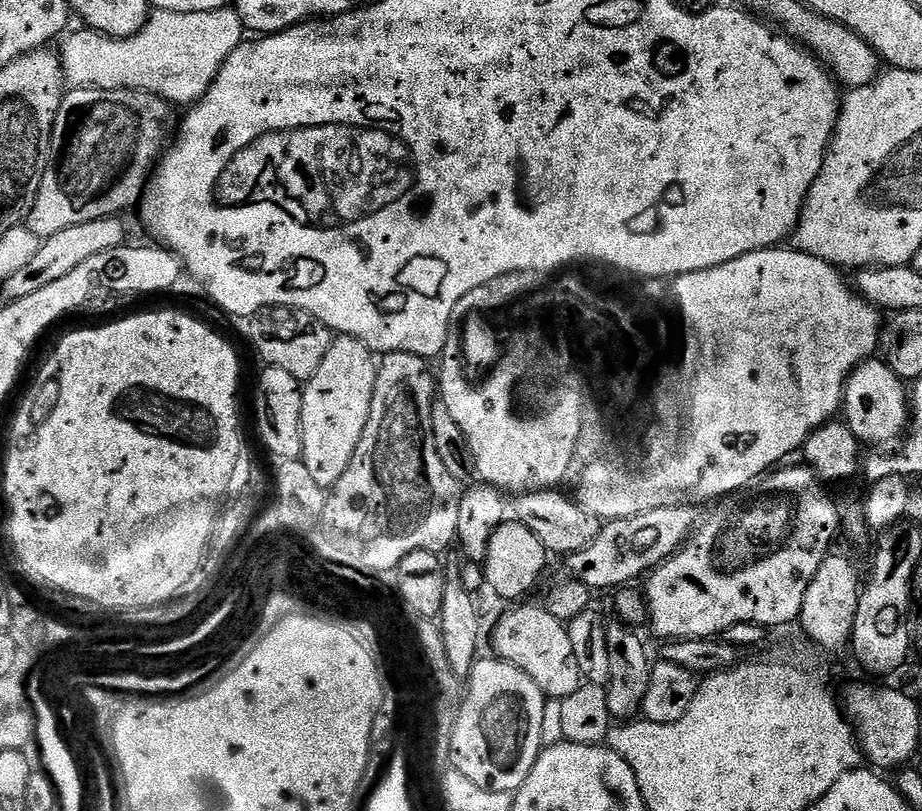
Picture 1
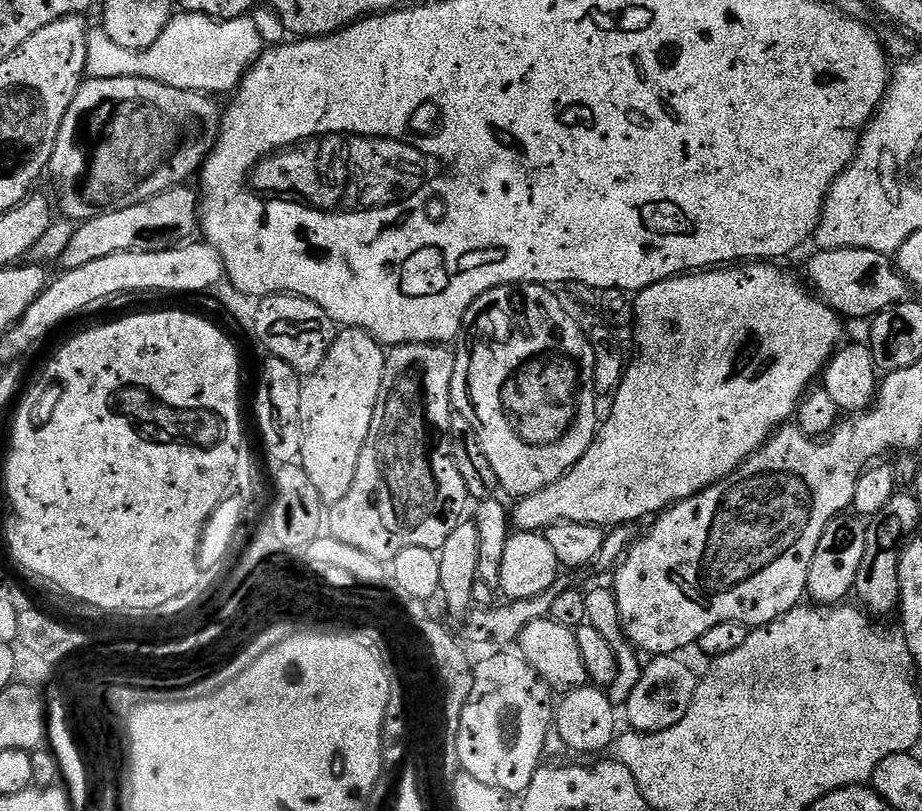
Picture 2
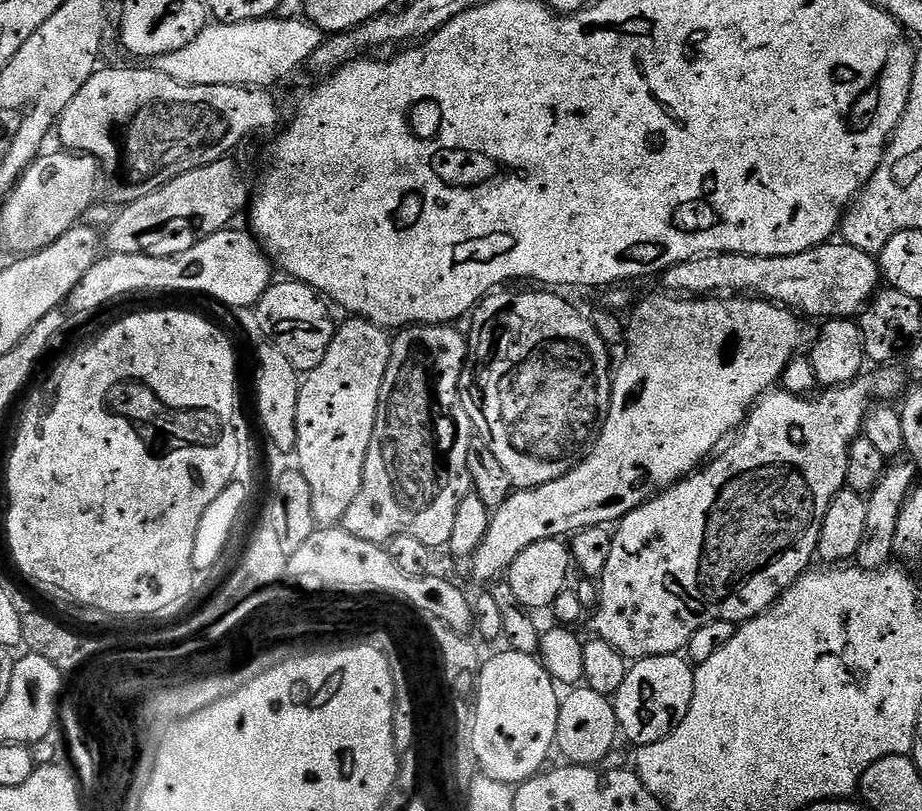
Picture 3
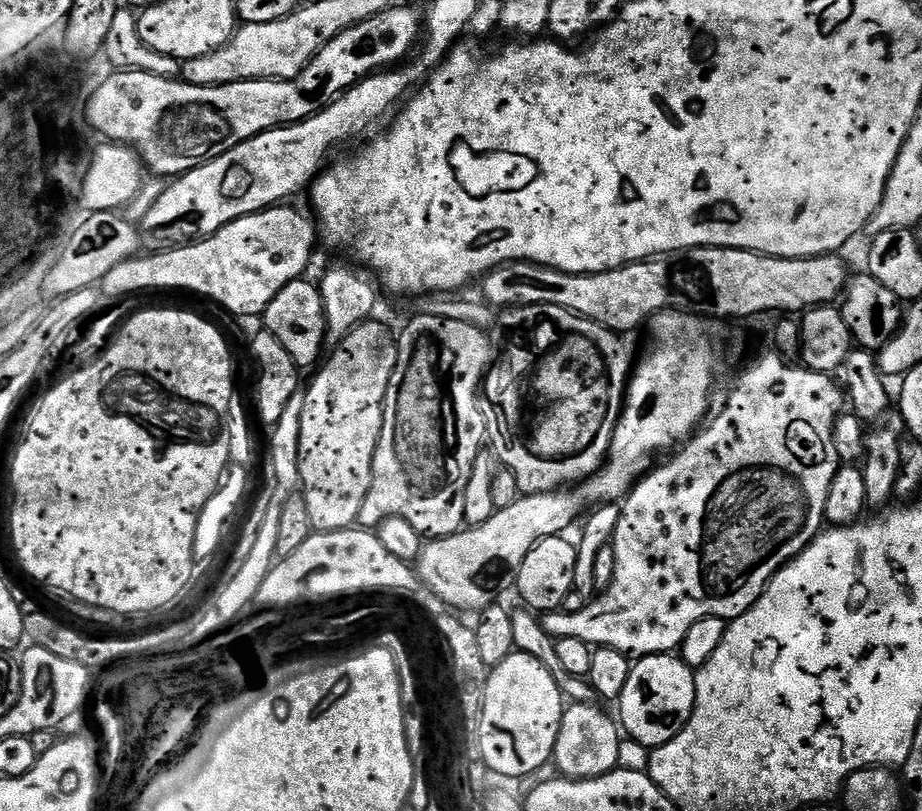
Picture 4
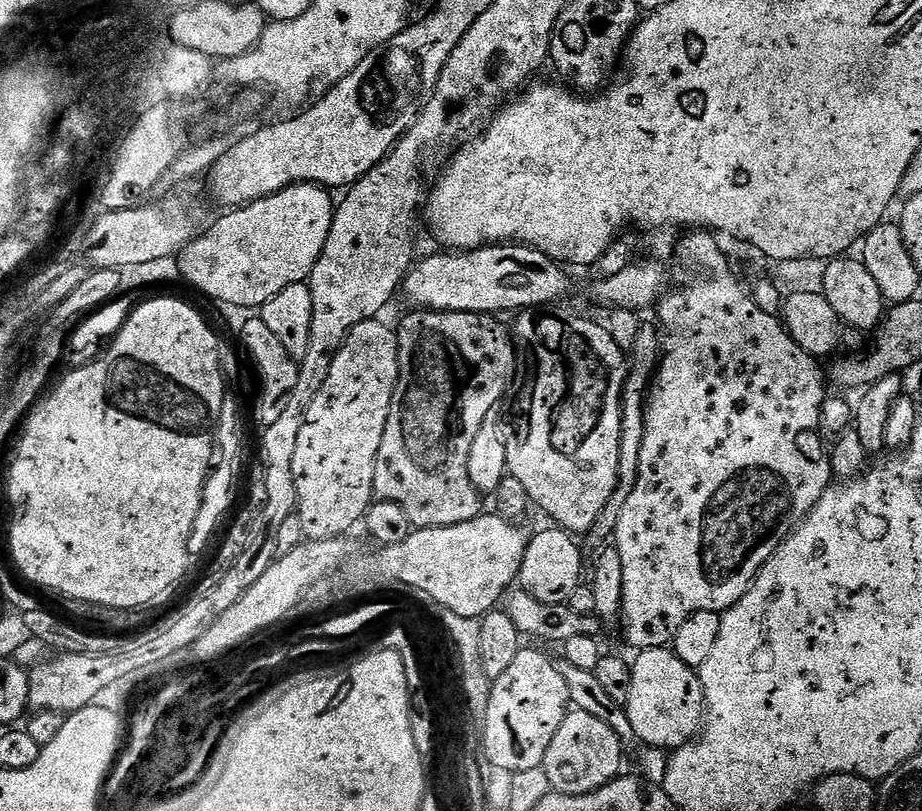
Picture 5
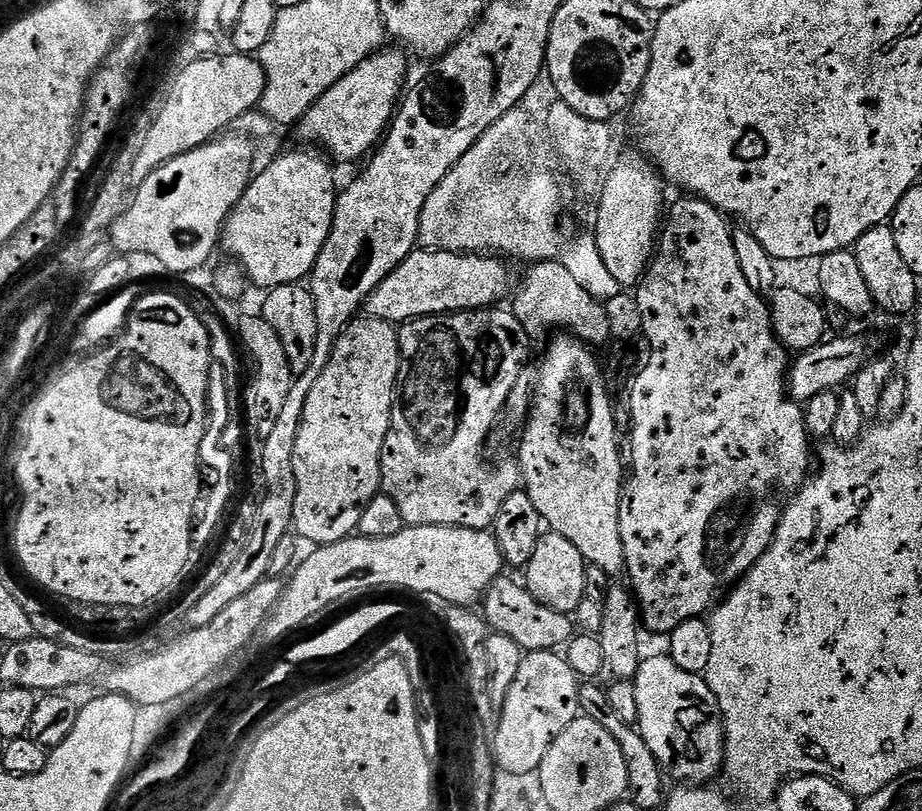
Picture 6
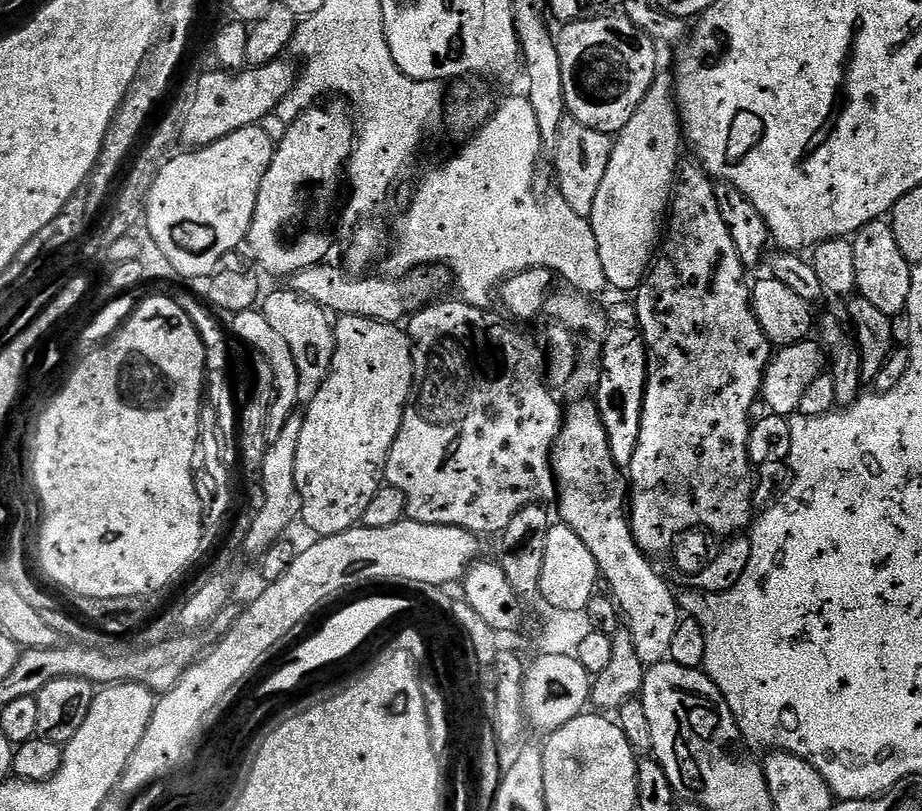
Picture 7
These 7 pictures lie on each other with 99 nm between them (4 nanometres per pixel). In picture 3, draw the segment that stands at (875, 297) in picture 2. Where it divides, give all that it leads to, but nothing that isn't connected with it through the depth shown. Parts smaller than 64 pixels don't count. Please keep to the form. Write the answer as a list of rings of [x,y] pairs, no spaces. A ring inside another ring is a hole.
[[[843,242],[819,244],[817,248],[789,256],[739,256],[733,252],[714,252],[710,256],[696,256],[693,260],[675,264],[663,273],[663,280],[668,287],[665,289],[672,294],[687,294],[692,298],[751,294],[805,317],[820,316],[824,320],[855,317],[882,284],[877,257]]]

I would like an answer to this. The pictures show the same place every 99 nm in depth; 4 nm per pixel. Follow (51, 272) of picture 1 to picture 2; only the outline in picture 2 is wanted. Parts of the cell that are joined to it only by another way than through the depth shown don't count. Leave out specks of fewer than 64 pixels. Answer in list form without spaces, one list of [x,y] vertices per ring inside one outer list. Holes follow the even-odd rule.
[[[177,186],[142,202],[138,206],[126,206],[126,210],[114,210],[114,214],[102,214],[83,221],[77,227],[74,238],[61,254],[59,267],[64,270],[78,270],[86,262],[98,262],[98,258],[110,258],[110,254],[119,252],[167,252],[168,249],[183,245],[197,235],[200,222],[200,201],[197,193],[188,186]]]

